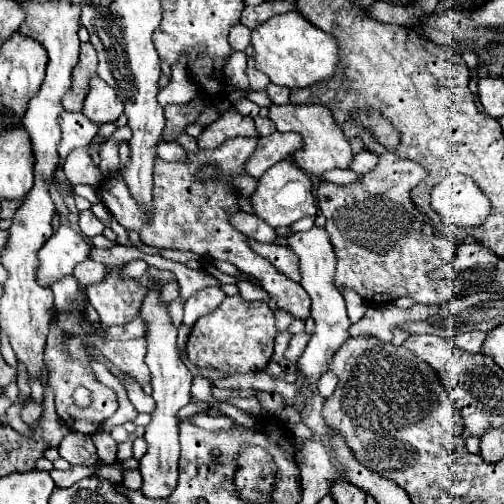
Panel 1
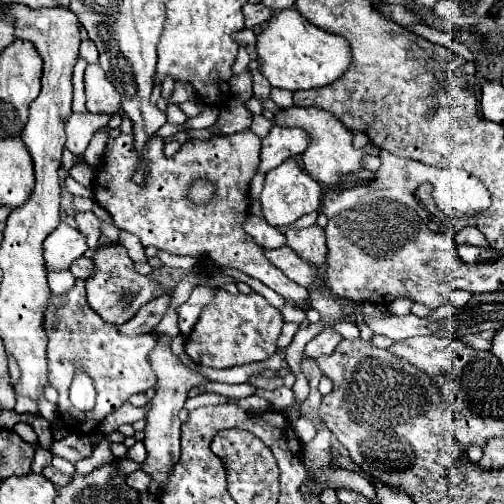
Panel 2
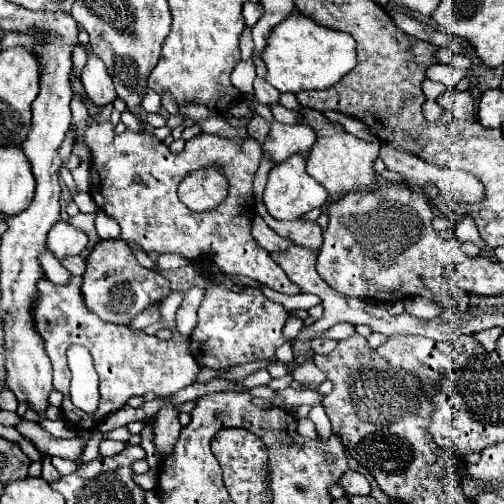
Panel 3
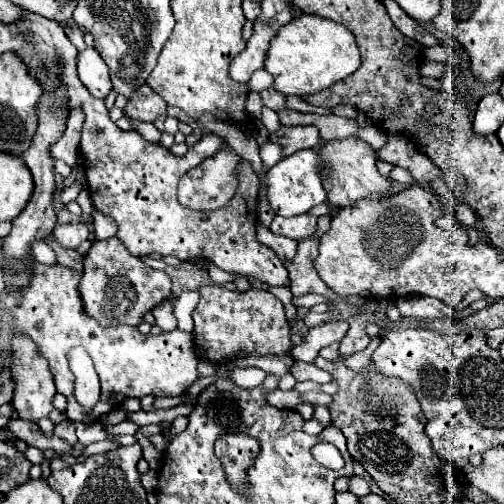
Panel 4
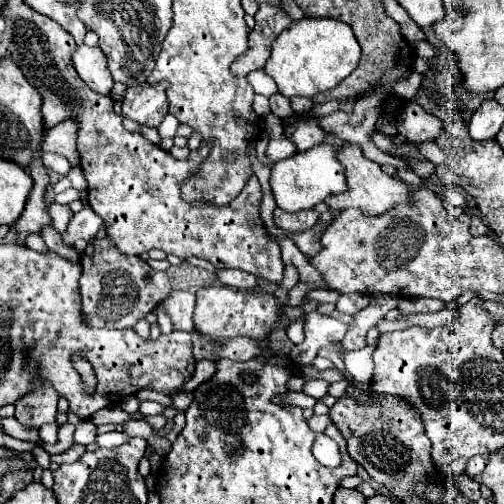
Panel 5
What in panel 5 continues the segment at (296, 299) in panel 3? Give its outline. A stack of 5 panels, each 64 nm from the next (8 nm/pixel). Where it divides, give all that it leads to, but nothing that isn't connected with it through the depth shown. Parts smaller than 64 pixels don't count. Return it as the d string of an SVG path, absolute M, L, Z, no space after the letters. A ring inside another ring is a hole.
M310 290L306 294L306 300L318 300L318 302L332 302L336 304L336 300L340 298L338 292L332 292L332 290Z

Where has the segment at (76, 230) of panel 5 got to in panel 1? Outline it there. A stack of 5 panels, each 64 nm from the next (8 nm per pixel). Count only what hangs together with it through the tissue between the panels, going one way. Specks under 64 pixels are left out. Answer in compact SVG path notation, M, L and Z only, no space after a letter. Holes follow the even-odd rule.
M60 224L56 234L40 248L40 268L38 282L50 286L54 280L72 274L74 266L88 258L90 246L82 234L74 232L70 226Z

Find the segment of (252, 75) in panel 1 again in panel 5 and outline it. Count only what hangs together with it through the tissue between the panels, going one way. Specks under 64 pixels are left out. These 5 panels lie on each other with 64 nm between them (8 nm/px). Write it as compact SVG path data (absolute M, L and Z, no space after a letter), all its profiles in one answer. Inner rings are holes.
M274 94L270 98L270 108L272 108L272 114L278 118L290 118L294 114L290 100L286 96L280 96L280 94Z

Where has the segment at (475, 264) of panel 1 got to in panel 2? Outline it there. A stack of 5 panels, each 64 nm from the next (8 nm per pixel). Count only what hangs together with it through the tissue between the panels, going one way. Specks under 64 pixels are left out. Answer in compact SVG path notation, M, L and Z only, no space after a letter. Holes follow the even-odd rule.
M458 246L458 254L464 262L482 262L482 260L494 260L492 254L476 248L476 246Z

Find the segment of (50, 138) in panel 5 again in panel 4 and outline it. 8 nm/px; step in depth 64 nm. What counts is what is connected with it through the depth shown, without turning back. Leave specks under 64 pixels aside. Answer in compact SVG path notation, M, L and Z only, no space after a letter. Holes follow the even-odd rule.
M76 108L74 112L70 112L62 136L50 148L50 154L54 158L60 158L60 160L68 162L72 168L76 168L80 164L80 158L78 158L78 142L80 142L82 124L84 124L84 112Z

